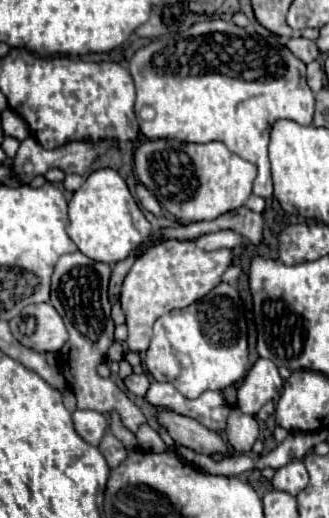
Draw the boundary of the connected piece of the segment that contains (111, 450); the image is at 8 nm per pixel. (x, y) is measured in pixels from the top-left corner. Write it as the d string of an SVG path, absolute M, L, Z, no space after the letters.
M110 432L104 434L104 438L98 444L98 450L102 452L102 456L106 458L110 468L116 468L124 458L126 458L126 448L122 446L122 442L118 438L114 438Z

